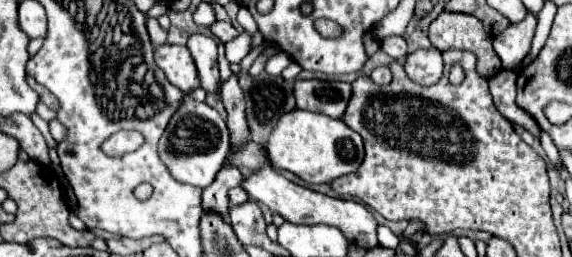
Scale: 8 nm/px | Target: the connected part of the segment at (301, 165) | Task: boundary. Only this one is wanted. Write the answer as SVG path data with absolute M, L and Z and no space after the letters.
M294 109L278 121L276 129L268 137L268 159L276 169L286 169L306 183L332 183L334 179L358 171L364 161L362 137L348 129L340 119L332 119L320 113Z

